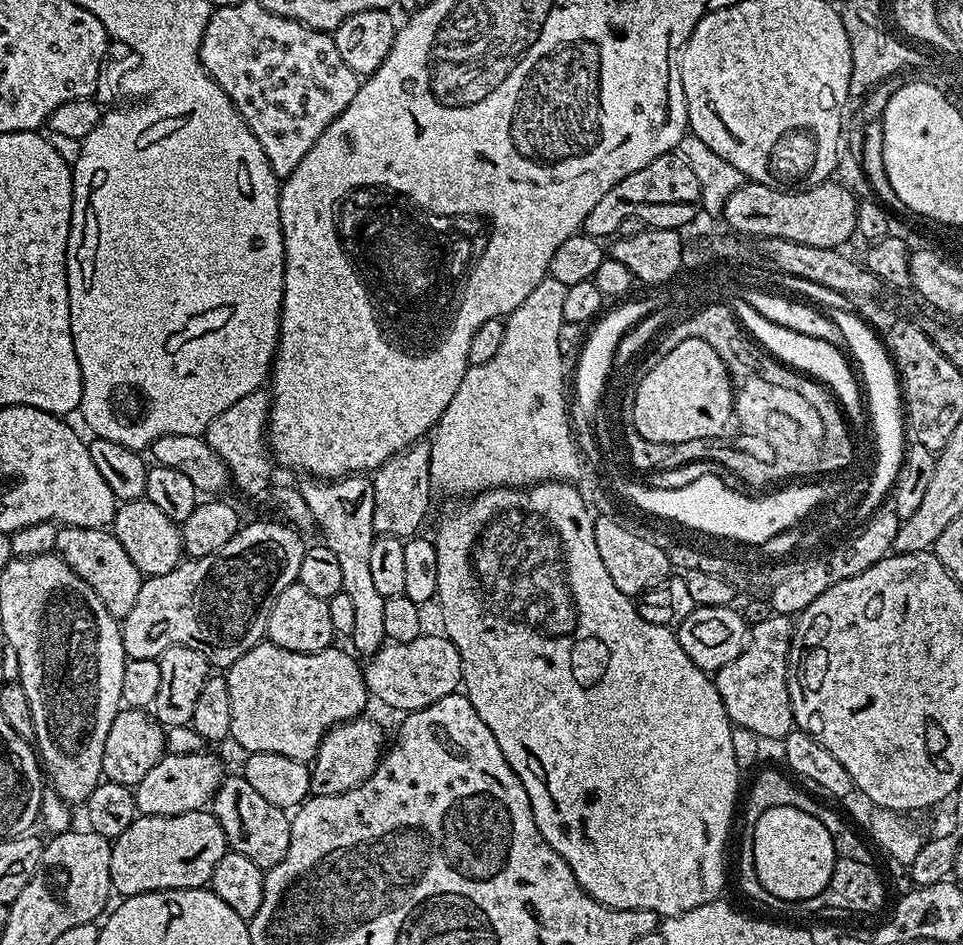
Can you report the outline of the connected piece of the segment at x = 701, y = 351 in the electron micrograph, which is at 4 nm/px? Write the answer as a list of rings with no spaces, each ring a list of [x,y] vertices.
[[[698,337],[680,342],[670,354],[662,358],[646,373],[637,386],[630,421],[635,434],[650,443],[674,444],[690,442],[694,438],[723,437],[728,423],[734,420],[734,379],[724,357]]]

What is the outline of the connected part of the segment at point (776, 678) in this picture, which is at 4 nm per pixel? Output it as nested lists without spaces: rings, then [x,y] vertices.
[[[774,614],[766,618],[766,622],[751,625],[742,654],[714,673],[728,719],[735,727],[750,730],[764,742],[783,741],[794,728],[792,703],[788,697],[788,652],[792,649],[793,631],[794,620],[790,616]]]

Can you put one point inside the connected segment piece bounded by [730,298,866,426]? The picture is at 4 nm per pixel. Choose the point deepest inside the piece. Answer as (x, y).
(826, 363)

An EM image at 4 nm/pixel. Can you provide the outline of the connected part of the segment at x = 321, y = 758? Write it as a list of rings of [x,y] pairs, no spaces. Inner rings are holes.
[[[361,714],[356,717],[354,720],[347,720],[345,724],[337,724],[335,728],[331,728],[330,731],[324,735],[322,738],[322,742],[318,746],[318,750],[316,751],[316,759],[311,761],[310,764],[310,793],[314,796],[325,796],[326,794],[342,794],[346,790],[350,790],[355,784],[361,784],[366,777],[369,776],[373,770],[376,769],[376,764],[379,762],[382,753],[385,751],[386,748],[386,740],[384,744],[384,732],[382,729],[379,728],[378,725],[375,724],[372,720],[367,720],[367,715]]]

